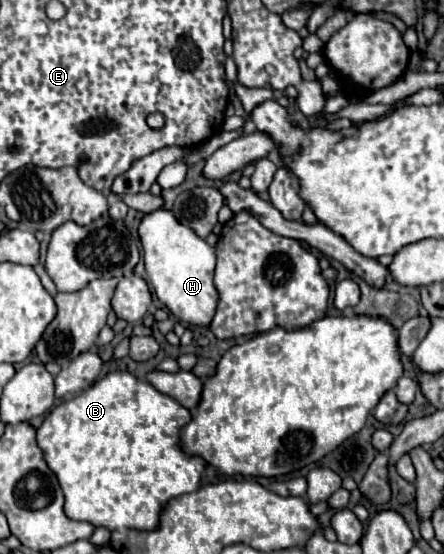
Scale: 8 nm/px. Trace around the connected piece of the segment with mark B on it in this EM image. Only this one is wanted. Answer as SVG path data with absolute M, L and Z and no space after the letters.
M123 371L105 375L93 387L55 407L37 429L37 443L63 489L65 515L75 521L93 523L95 527L109 527L111 531L125 527L139 531L159 529L159 517L167 501L197 491L207 467L201 457L191 457L181 449L179 431L189 421L191 413L173 397Z

